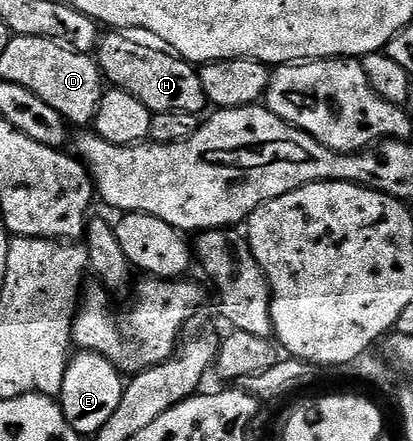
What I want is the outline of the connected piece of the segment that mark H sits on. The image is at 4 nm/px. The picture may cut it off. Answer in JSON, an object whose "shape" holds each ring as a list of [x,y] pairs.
{"shape":[[[111,31],[100,40],[97,46],[97,64],[100,73],[114,88],[133,95],[152,114],[165,111],[185,111],[196,115],[208,108],[205,87],[201,87],[199,69],[191,62],[176,57],[174,53],[154,44],[142,45],[139,41],[130,41],[123,31]]]}

